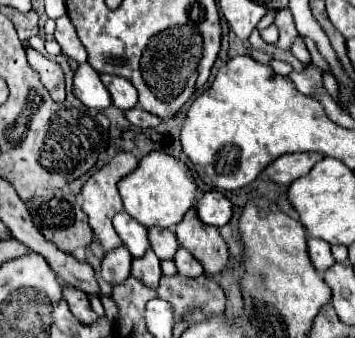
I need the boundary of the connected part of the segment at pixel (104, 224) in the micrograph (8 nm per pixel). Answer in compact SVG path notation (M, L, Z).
M117 152L117 156L115 156L111 162L107 162L99 172L95 172L95 174L83 184L83 188L81 188L83 212L87 214L89 226L93 228L95 236L101 240L105 252L109 252L109 250L113 250L113 248L117 248L117 246L123 244L121 238L117 236L113 224L111 224L111 218L113 218L117 212L123 210L121 196L119 196L119 192L117 192L117 182L119 182L123 176L127 176L131 170L135 170L135 166L137 166L137 158L135 158L133 154L129 154L129 152Z

